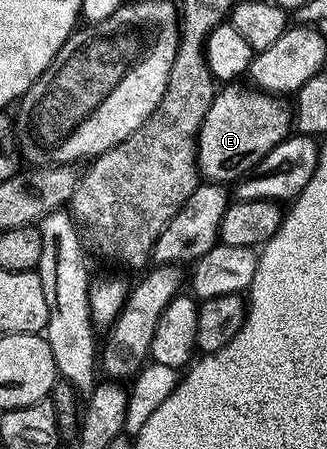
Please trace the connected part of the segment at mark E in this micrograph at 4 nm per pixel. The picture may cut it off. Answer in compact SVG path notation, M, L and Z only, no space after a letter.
M228 83L217 92L214 103L206 115L206 119L200 128L200 136L196 147L196 164L198 173L205 182L215 183L225 186L228 181L231 183L239 182L241 179L249 176L252 170L274 151L290 135L294 127L294 113L287 100L271 93L262 93L253 91L251 88L243 89L243 84Z

